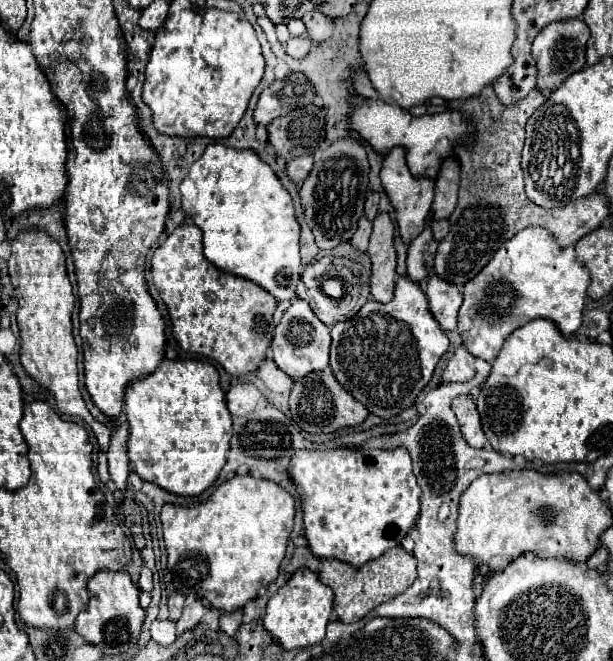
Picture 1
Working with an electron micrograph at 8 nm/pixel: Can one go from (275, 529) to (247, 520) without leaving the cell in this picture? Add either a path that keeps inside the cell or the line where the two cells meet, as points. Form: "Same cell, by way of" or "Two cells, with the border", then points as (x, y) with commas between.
Same cell, by way of (264, 542)

